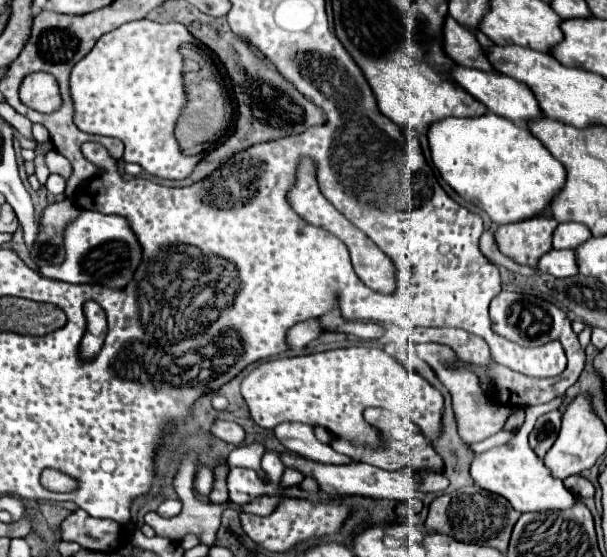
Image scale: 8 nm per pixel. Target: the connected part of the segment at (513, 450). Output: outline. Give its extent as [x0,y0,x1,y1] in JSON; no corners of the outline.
[471,394,577,512]

